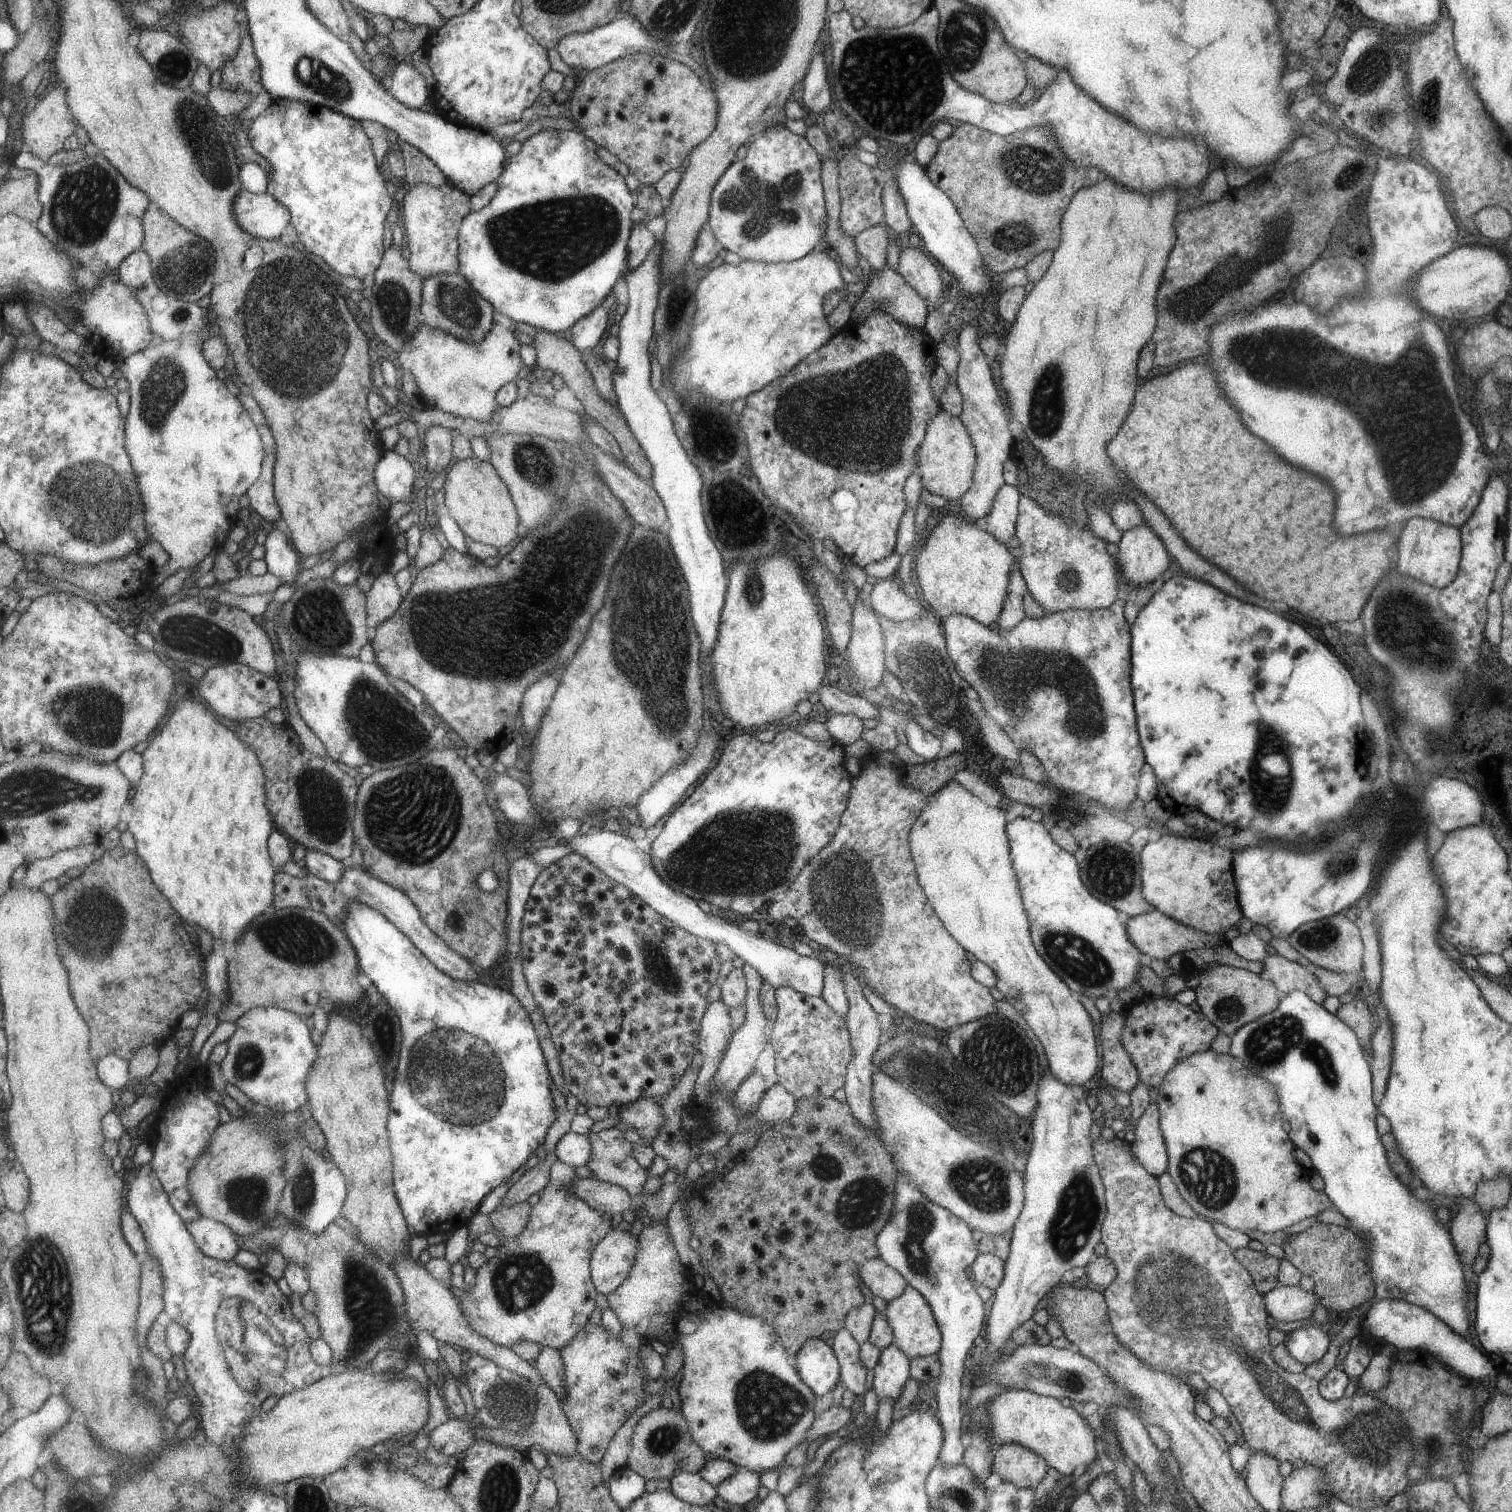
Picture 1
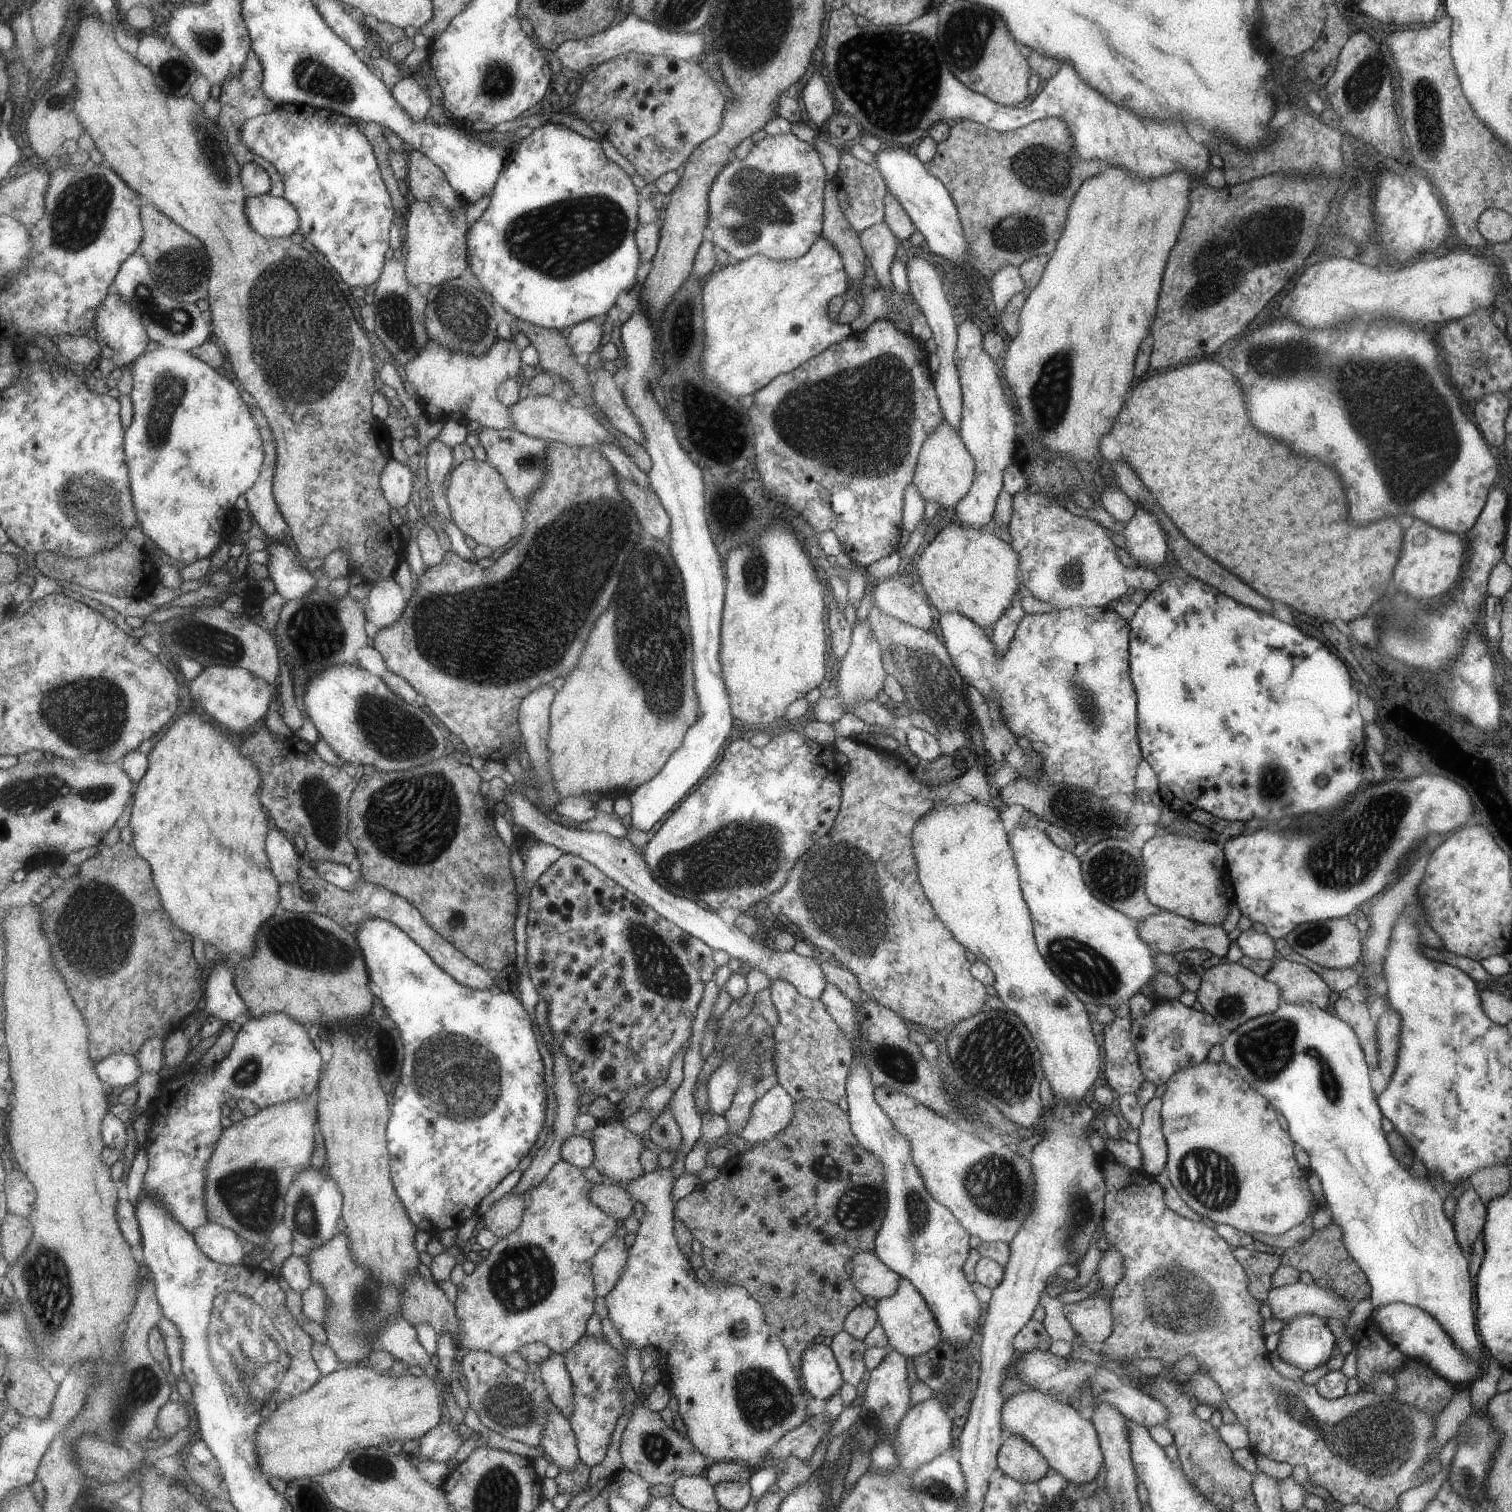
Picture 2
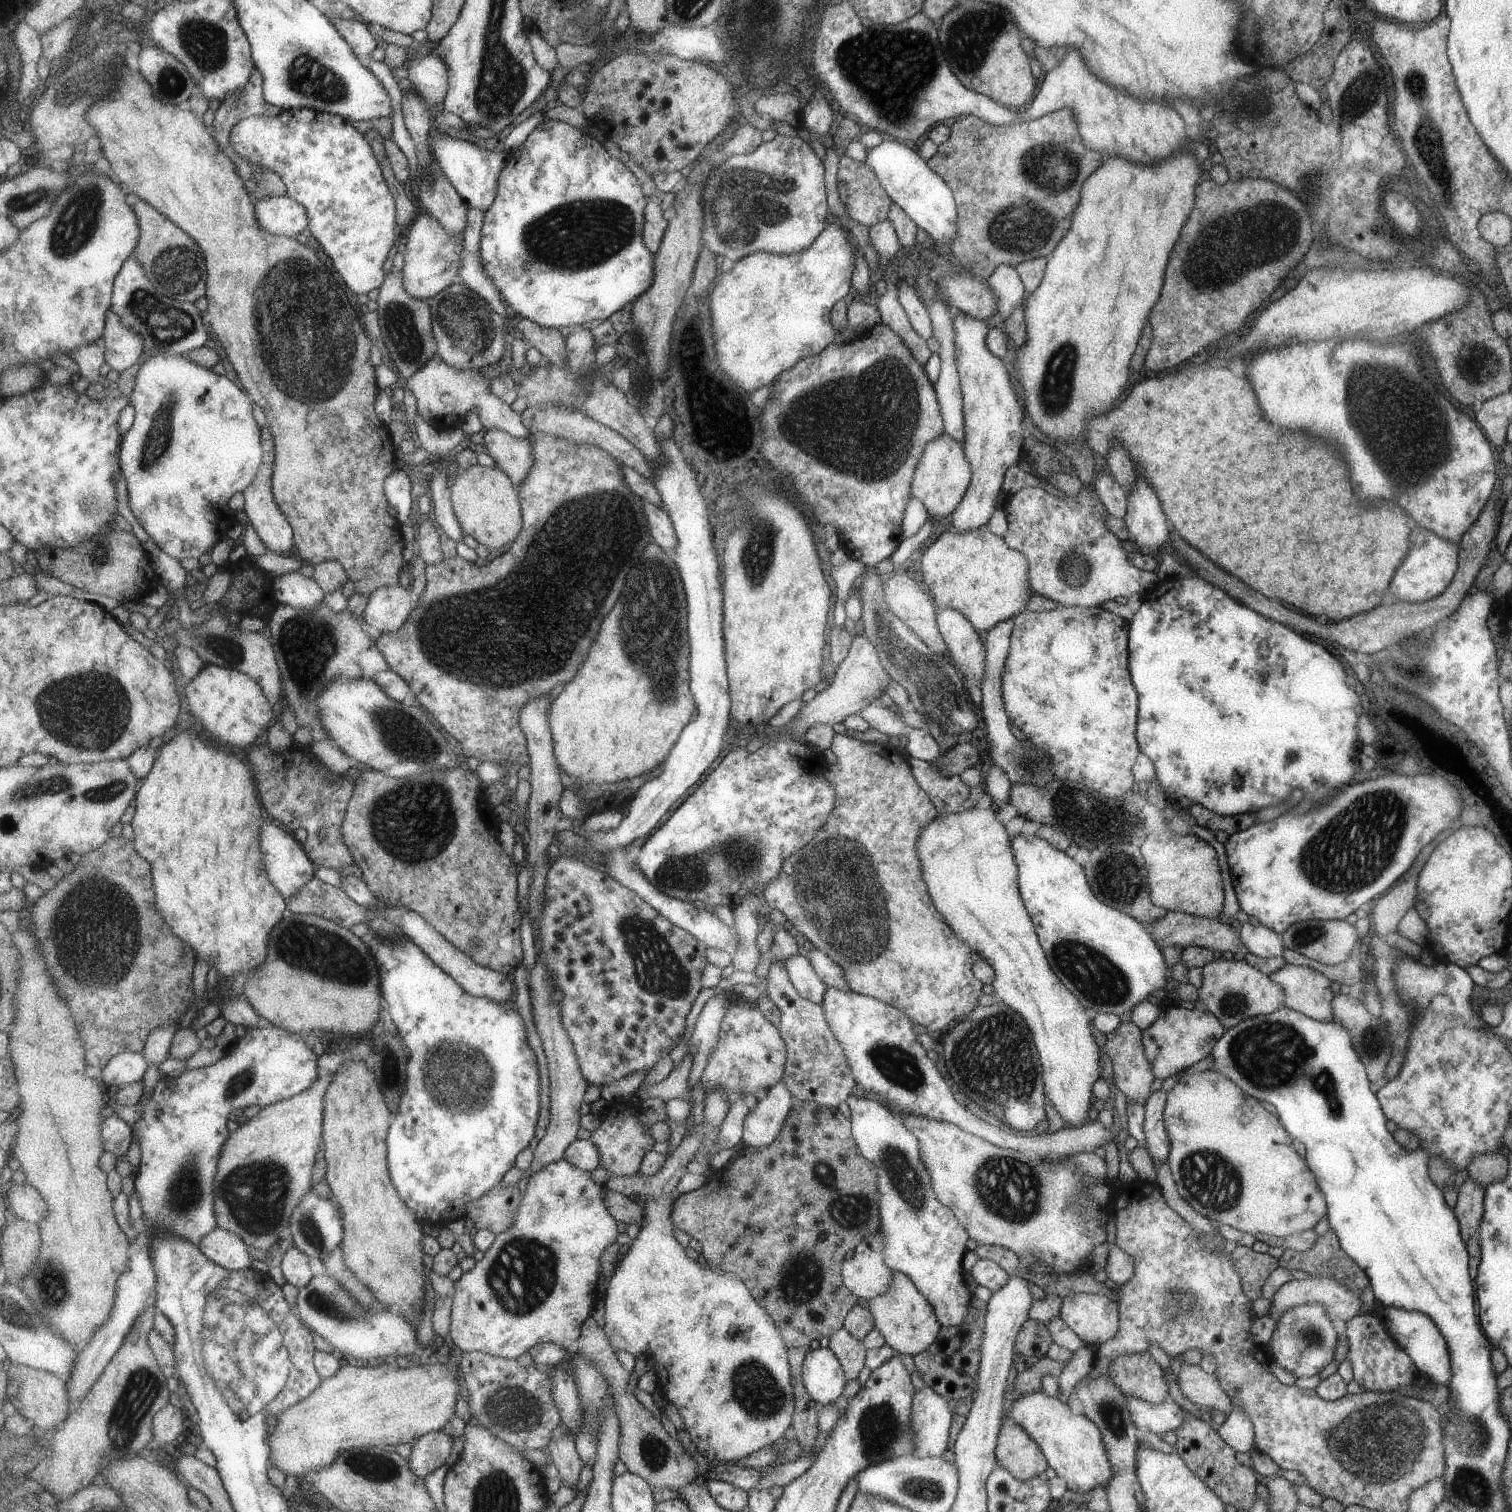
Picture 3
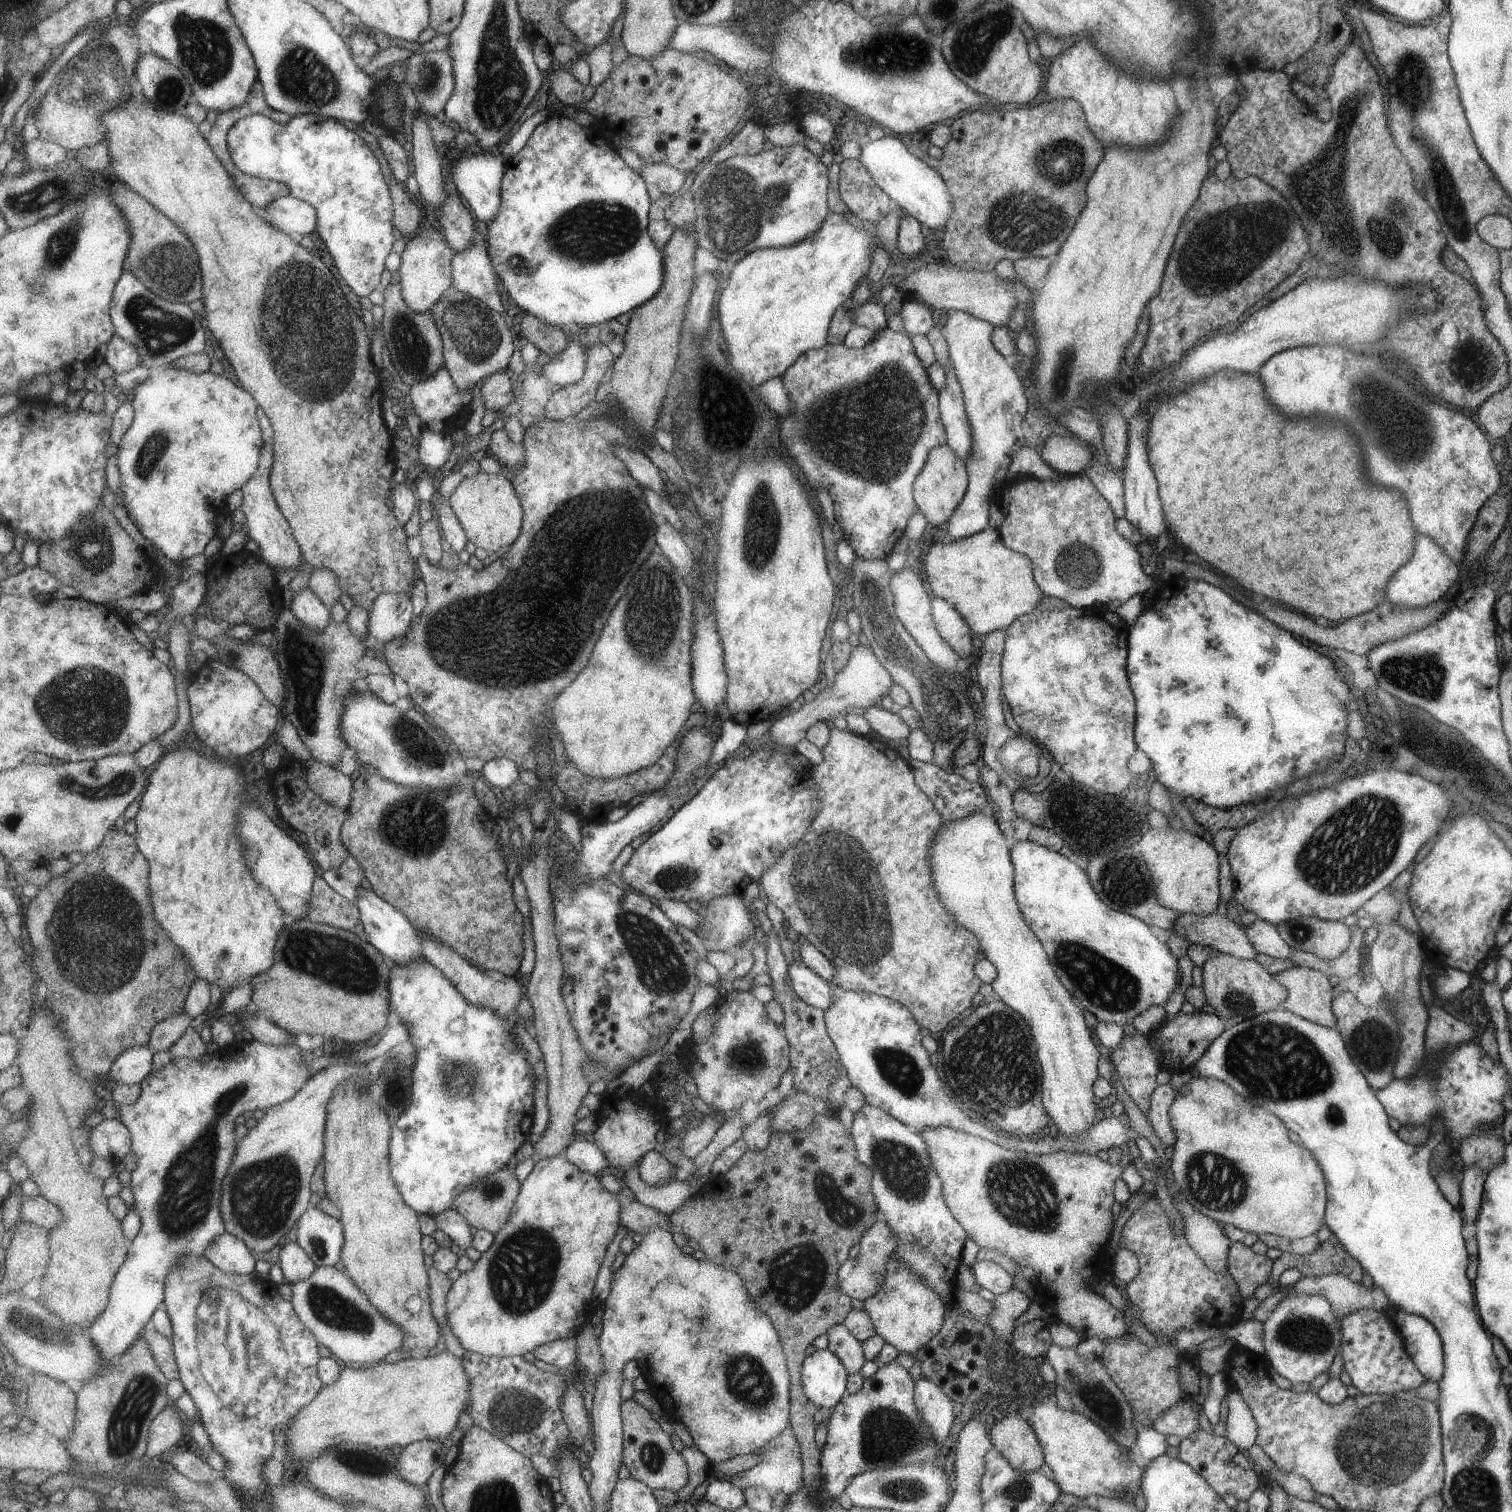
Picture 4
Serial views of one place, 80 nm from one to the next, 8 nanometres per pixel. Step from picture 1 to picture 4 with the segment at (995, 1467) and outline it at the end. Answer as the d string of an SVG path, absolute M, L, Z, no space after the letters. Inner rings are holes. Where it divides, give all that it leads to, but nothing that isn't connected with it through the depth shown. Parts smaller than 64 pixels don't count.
M1020 1411L991 1422L988 1435L993 1453L1000 1454L1017 1471L1037 1471L1043 1464L1044 1454L1036 1433Z

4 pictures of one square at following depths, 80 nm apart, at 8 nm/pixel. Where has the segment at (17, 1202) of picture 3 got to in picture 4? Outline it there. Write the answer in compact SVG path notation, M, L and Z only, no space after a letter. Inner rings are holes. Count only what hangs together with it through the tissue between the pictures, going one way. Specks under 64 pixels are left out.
M43 1194L36 1196L21 1195L20 1218L47 1228L55 1228L61 1222L61 1209Z

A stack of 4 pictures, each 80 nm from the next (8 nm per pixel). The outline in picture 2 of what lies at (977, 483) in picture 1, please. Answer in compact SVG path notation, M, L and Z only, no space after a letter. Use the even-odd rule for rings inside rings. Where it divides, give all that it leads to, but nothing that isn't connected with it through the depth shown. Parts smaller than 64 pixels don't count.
M969 319L956 326L957 338L953 362L956 366L962 409L959 419L959 434L975 462L976 476L968 494L956 504L954 510L961 525L988 527L995 498L1001 492L1001 475L1015 454L1015 406L1011 406L997 380L995 364L984 351L981 330Z

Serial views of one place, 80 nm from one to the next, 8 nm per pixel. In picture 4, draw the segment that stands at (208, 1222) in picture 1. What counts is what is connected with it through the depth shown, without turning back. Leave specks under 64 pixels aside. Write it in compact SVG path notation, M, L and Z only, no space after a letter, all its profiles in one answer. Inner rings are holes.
M226 1232L205 1248L203 1256L225 1272L246 1275L255 1270L257 1258L251 1251L242 1238Z

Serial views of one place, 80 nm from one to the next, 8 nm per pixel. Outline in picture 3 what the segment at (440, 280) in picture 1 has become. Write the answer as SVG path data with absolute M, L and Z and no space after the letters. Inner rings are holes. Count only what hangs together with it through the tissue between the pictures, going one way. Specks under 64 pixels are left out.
M460 281L444 288L429 300L432 331L437 339L437 354L458 369L483 368L499 364L505 354L505 322L482 296Z

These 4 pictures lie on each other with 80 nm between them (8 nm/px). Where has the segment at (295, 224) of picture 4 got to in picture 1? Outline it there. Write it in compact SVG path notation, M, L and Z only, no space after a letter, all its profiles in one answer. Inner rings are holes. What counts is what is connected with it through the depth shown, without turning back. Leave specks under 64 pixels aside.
M241 189L233 208L237 208L239 224L257 238L279 239L293 222L289 208L268 193L255 194Z

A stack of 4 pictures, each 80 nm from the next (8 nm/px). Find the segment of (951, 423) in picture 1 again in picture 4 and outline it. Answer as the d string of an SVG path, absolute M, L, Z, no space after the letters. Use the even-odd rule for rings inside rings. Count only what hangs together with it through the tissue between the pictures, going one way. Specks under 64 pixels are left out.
M945 442L931 447L926 452L922 469L912 484L912 495L916 508L933 526L939 526L952 516L968 488L967 465Z

